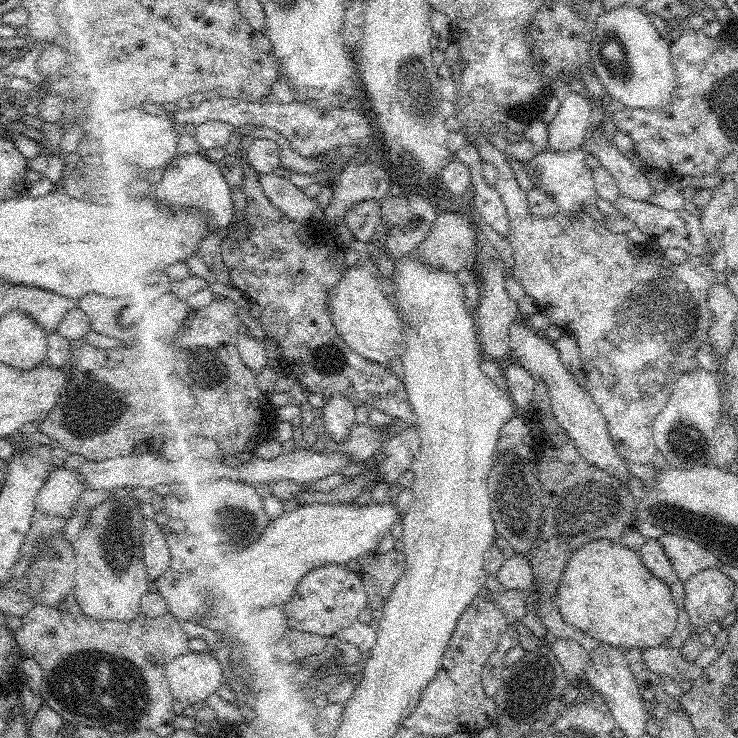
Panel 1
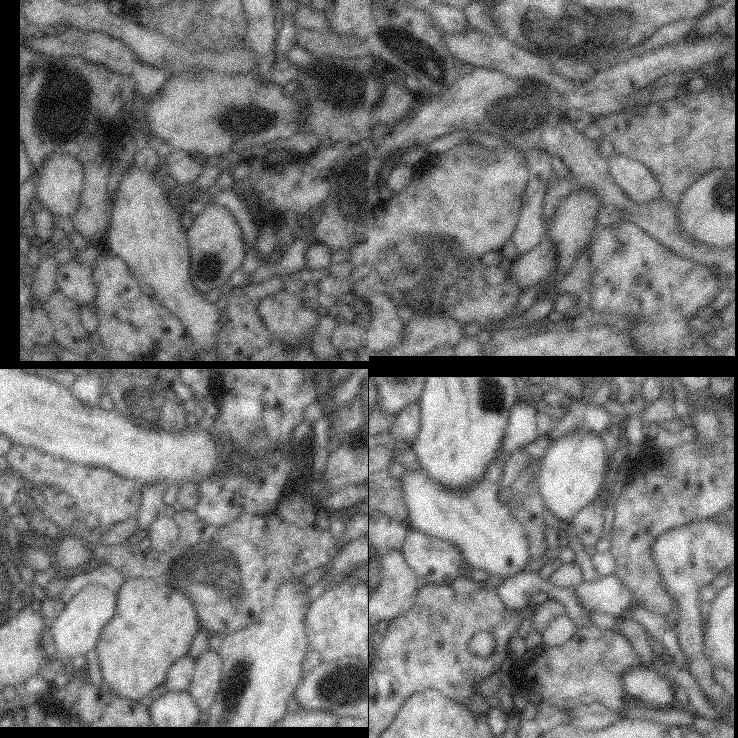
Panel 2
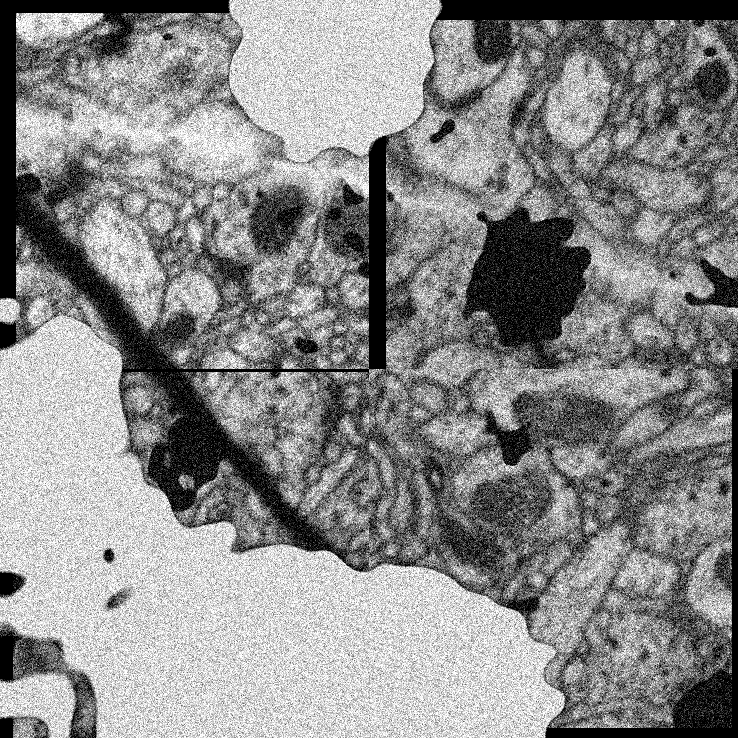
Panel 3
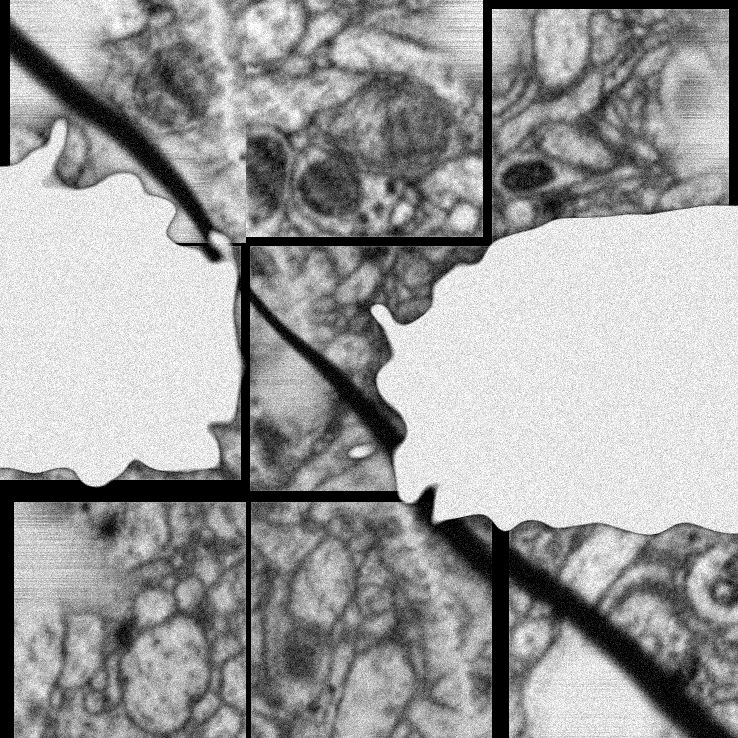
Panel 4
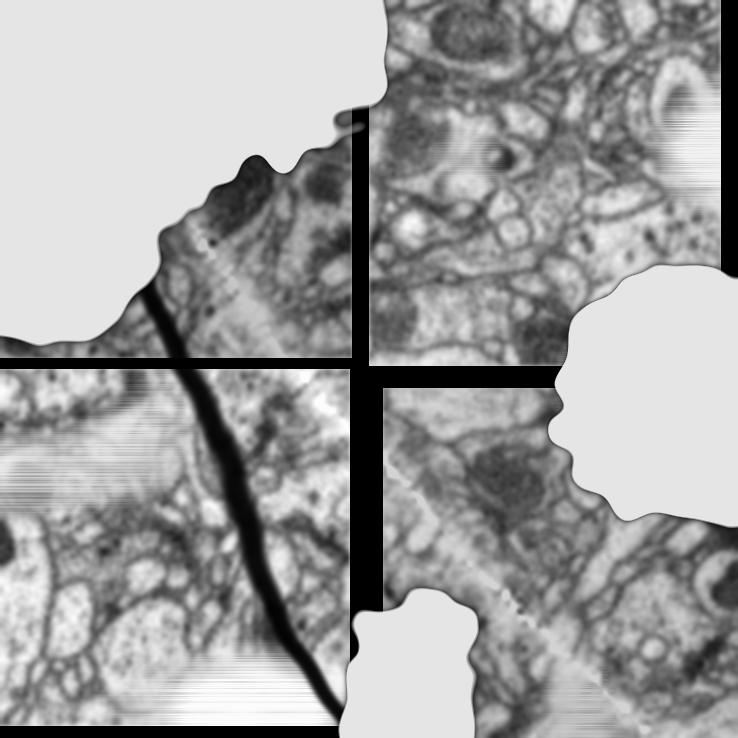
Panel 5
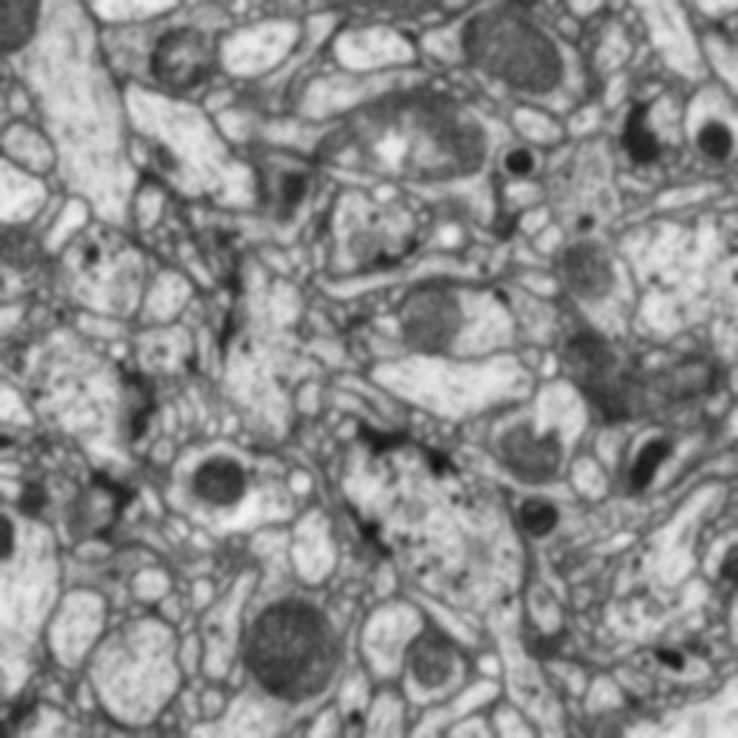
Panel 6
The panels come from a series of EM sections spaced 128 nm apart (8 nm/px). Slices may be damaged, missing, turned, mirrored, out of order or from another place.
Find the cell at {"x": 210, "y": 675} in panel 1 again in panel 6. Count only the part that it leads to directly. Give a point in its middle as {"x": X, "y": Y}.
{"x": 24, "y": 143}

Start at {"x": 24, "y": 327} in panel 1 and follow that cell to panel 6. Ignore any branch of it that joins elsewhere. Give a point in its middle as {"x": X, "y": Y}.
{"x": 246, "y": 53}

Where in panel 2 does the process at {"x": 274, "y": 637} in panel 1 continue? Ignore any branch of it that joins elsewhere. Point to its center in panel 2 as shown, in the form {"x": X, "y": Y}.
{"x": 75, "y": 278}

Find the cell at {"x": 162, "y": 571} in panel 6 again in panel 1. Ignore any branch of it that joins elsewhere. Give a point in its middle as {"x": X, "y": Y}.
{"x": 609, "y": 671}

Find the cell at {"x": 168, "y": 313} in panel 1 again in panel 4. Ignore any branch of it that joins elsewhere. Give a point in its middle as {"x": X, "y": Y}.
{"x": 470, "y": 179}

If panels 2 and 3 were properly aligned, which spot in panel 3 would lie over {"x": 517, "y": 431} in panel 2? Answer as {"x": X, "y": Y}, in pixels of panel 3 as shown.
{"x": 521, "y": 76}

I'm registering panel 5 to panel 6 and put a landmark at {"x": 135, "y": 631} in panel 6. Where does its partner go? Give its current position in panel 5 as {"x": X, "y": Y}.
{"x": 140, "y": 617}

